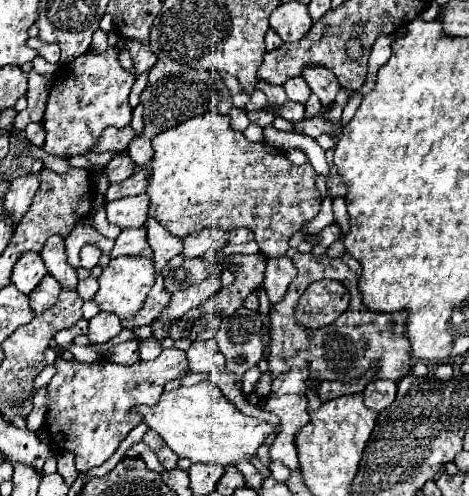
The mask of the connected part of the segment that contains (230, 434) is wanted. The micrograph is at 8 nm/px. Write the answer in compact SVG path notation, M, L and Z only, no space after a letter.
M209 379L191 387L179 387L165 391L157 405L137 405L129 413L139 413L143 423L163 437L165 445L179 457L187 457L193 463L213 461L217 465L235 465L241 459L251 459L257 447L273 431L271 423L243 415Z

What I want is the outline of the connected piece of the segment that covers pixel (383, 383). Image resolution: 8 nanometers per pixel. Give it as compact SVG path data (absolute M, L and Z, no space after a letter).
M389 379L369 381L365 391L363 391L365 407L375 411L375 413L381 413L383 409L387 409L393 403L395 391L397 391L397 385L393 381L389 381Z

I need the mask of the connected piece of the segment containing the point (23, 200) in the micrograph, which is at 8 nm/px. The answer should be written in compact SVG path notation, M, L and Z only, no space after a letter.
M29 173L11 183L9 193L5 195L5 215L13 225L17 225L21 221L21 217L27 213L27 209L31 207L31 201L39 187L37 177L39 175Z

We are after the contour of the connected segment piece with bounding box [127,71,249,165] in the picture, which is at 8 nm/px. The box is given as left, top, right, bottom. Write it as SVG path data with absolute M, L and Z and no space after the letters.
M189 71L189 73L177 75L177 77L165 77L165 81L157 81L153 87L149 87L147 91L141 93L141 103L145 107L145 113L143 113L145 127L143 127L143 133L139 137L135 137L127 149L127 155L133 159L135 165L147 165L151 161L151 157L153 157L151 139L157 133L163 133L189 117L195 117L195 115L201 115L207 111L217 111L217 113L227 113L231 117L231 127L235 131L245 131L249 125L247 113L243 109L233 107L231 95L227 93L219 71Z

